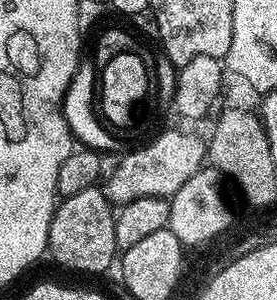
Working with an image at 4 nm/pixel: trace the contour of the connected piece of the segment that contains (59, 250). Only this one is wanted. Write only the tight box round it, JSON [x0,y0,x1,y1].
[48,186,119,275]

